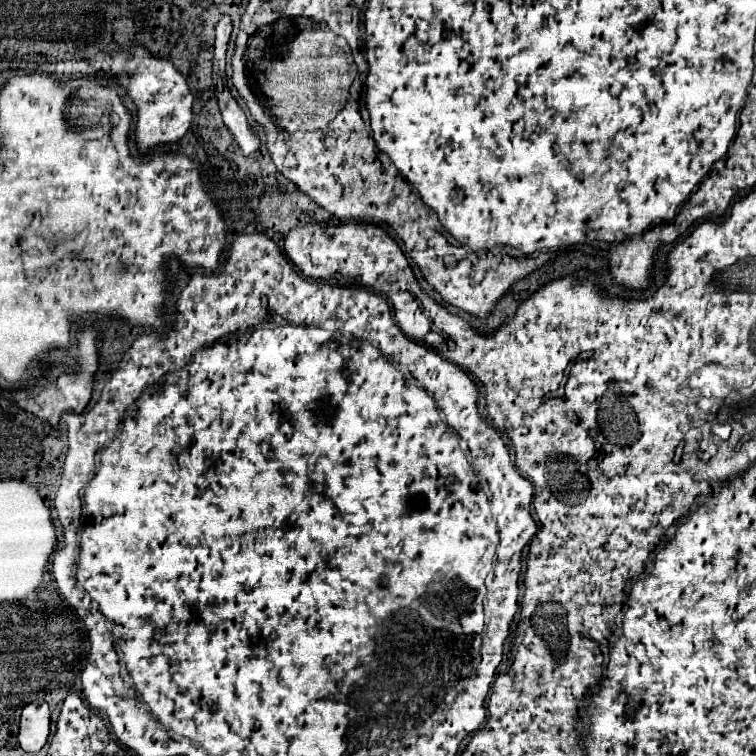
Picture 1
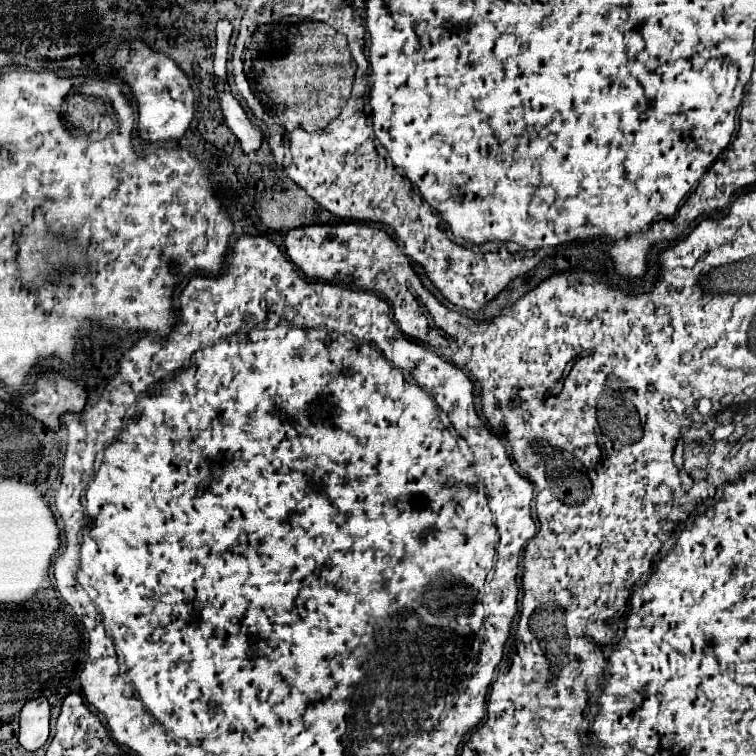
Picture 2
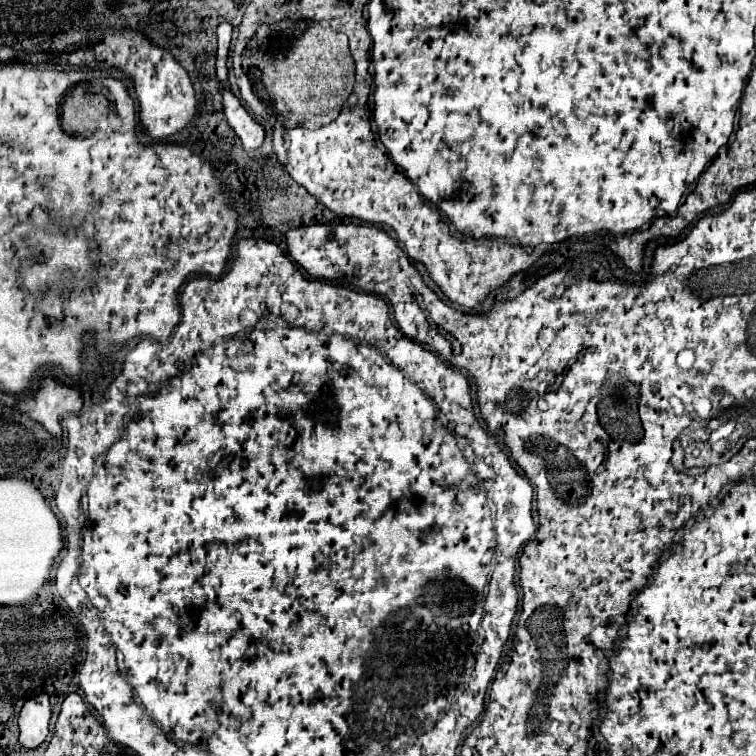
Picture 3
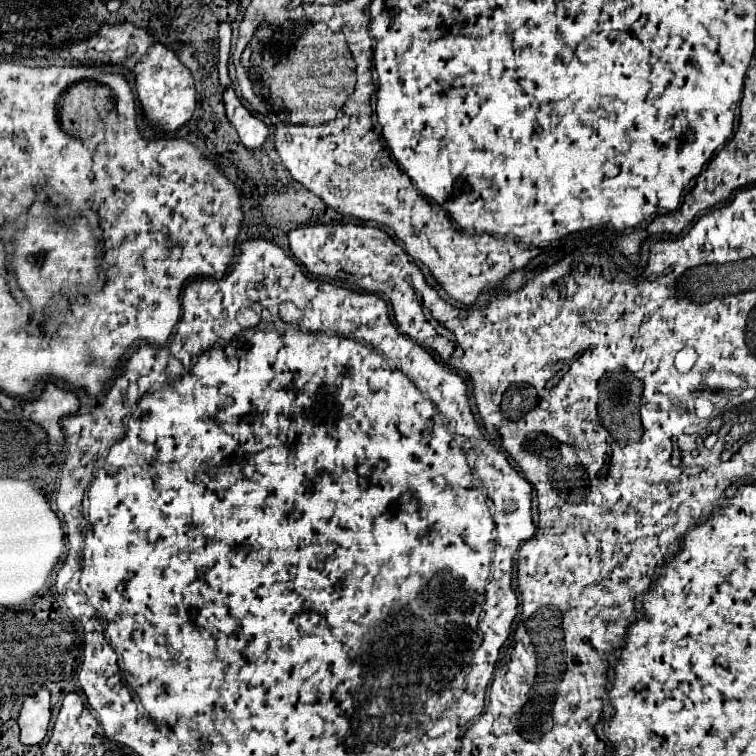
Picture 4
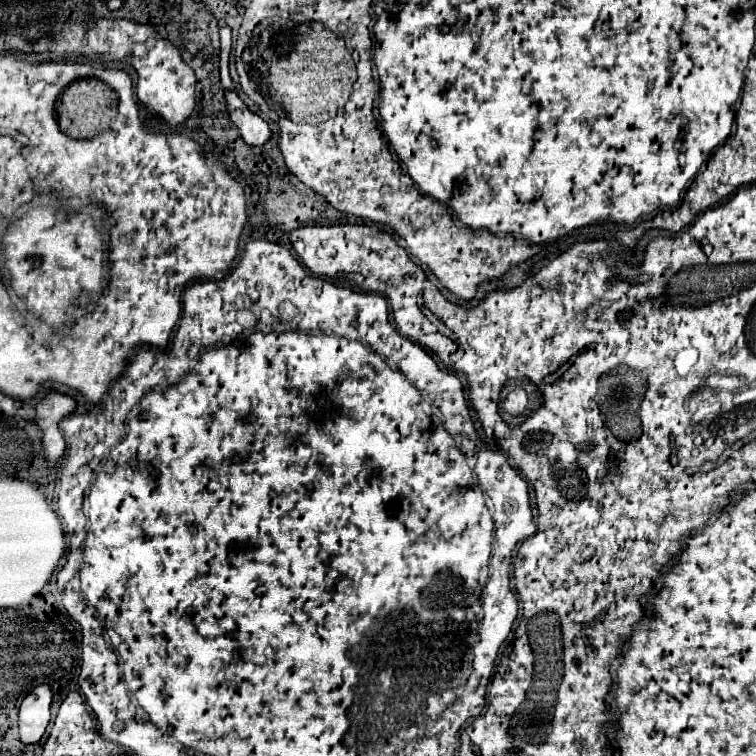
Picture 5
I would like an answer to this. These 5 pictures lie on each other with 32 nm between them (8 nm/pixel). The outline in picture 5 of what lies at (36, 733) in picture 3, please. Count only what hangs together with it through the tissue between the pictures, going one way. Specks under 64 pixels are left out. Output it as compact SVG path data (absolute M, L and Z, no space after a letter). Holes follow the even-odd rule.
M38 686L30 692L20 706L20 740L24 744L36 744L42 740L50 722L52 690L50 686Z

